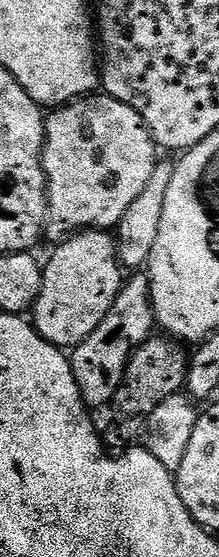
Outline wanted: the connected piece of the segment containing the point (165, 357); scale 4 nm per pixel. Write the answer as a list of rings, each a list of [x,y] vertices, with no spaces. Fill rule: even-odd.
[[[151,337],[133,350],[121,388],[117,390],[115,408],[129,419],[137,419],[145,414],[148,416],[157,410],[159,401],[178,394],[186,386],[191,362],[191,357],[183,357],[186,348],[173,337],[157,338]]]

